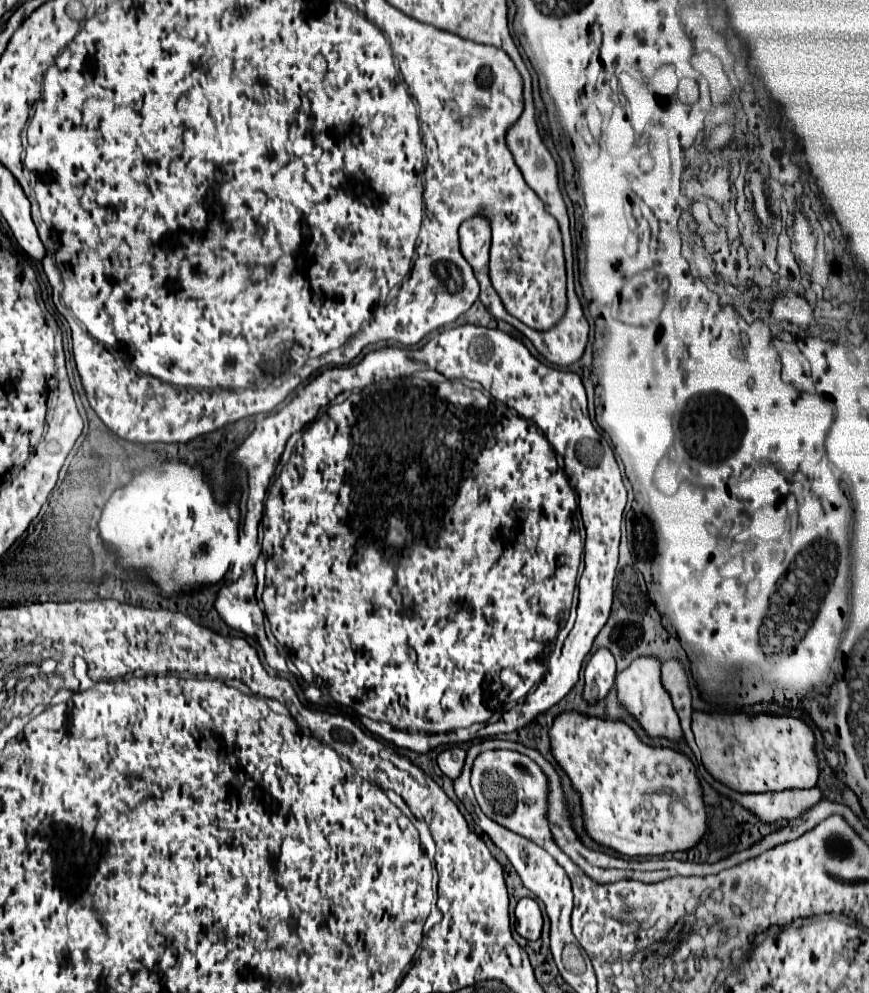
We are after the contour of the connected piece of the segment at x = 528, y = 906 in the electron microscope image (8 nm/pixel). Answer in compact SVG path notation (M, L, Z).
M530 897L520 899L514 909L514 915L516 915L516 931L524 939L536 941L542 931L542 913L540 913L536 901Z

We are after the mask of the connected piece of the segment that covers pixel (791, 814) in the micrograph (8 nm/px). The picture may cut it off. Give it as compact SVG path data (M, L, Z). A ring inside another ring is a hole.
M818 789L804 791L778 791L778 793L750 793L742 803L744 809L750 809L760 821L778 823L798 819L810 805L816 805L822 799Z

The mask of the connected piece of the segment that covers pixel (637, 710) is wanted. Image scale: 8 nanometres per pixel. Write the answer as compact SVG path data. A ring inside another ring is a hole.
M640 657L638 661L634 661L628 669L624 669L622 673L616 675L616 693L618 693L618 701L620 705L638 721L638 725L644 729L644 733L648 737L664 737L668 741L680 743L684 733L680 729L680 721L678 715L672 707L670 695L666 693L666 689L660 683L660 661L654 657Z

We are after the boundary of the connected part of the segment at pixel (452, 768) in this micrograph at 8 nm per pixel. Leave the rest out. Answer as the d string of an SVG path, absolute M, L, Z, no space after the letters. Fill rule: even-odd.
M450 747L438 755L438 767L450 779L458 779L466 761L466 751L460 747Z

